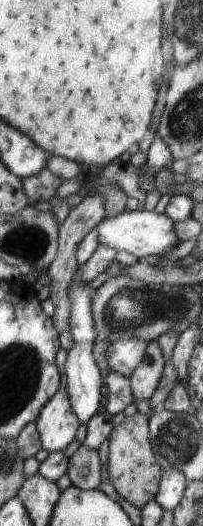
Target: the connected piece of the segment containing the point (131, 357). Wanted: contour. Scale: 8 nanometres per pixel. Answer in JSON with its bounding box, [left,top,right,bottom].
[108,338,148,378]

